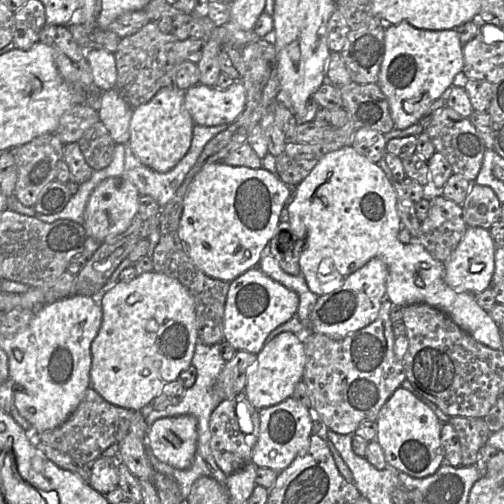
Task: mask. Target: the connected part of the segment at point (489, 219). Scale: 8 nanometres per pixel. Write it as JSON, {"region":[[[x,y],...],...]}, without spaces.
{"region":[[[472,184],[461,205],[467,226],[489,229],[500,220],[501,204],[490,187]]]}

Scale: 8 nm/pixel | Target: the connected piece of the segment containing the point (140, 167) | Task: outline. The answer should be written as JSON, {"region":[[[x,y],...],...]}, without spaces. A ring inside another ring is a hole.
{"region":[[[222,124],[222,125],[218,125],[214,127],[195,125],[193,128],[191,146],[187,154],[179,161],[179,163],[173,169],[171,169],[170,171],[166,173],[156,172],[148,168],[147,166],[143,165],[133,154],[131,148],[128,147],[128,145],[125,145],[125,149],[126,149],[125,166],[124,166],[124,172],[123,172],[122,177],[125,180],[133,183],[137,187],[140,195],[143,195],[143,196],[148,195],[148,196],[153,197],[159,204],[160,211],[161,211],[164,207],[166,207],[169,201],[171,201],[173,197],[176,195],[177,190],[183,184],[190,170],[196,164],[206,144],[211,139],[213,139],[216,135],[225,131],[228,126],[229,125],[226,125],[226,124]]]}

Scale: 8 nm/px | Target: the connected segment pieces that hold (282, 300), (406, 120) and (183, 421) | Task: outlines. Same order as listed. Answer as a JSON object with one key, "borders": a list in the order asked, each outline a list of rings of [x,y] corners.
{"borders":[[[[258,267],[253,268],[230,282],[225,303],[224,341],[236,351],[259,354],[269,334],[296,315],[298,295],[268,277]]],[[[406,21],[385,28],[384,37],[385,52],[378,85],[388,99],[394,128],[403,130],[417,123],[431,104],[453,85],[456,75],[463,69],[463,47],[454,29],[422,30],[411,26]]],[[[191,415],[160,418],[148,428],[146,437],[159,461],[187,469],[196,452],[197,420]]]]}

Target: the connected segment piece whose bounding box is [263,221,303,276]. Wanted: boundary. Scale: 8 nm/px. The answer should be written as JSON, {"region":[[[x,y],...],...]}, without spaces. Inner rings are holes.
{"region":[[[281,221],[263,256],[271,255],[281,269],[293,276],[300,275],[300,255],[303,243],[293,232],[289,221]]]}

